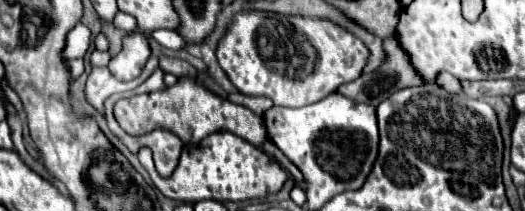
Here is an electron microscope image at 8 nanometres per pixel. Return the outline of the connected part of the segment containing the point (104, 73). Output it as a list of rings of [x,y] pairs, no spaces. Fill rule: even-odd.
[[[150,56],[142,74],[130,82],[122,82],[116,80],[108,68],[92,68],[90,76],[88,76],[88,84],[86,84],[86,96],[90,100],[92,106],[96,106],[100,112],[104,112],[104,100],[110,98],[112,94],[120,94],[120,92],[130,92],[136,86],[140,86],[154,70],[158,68],[158,58]]]

